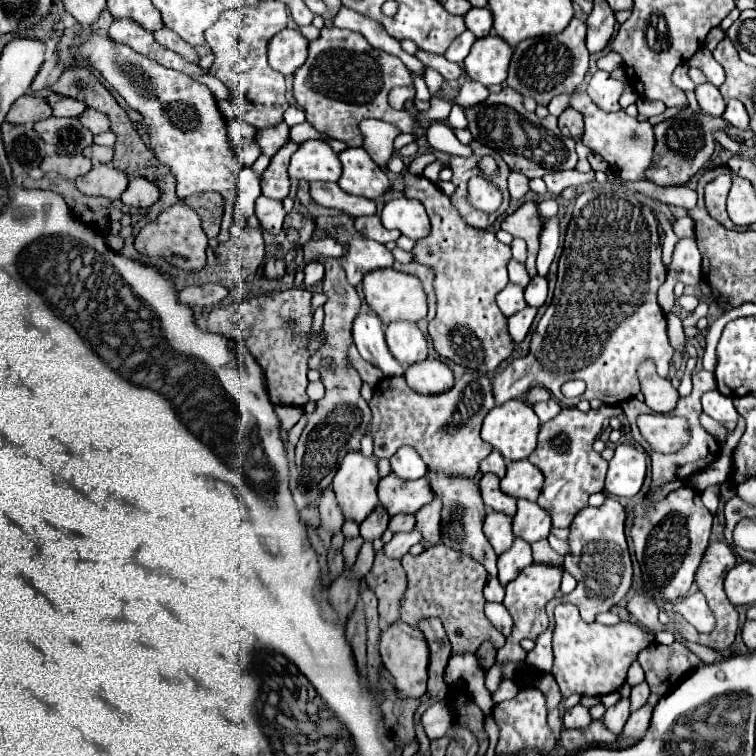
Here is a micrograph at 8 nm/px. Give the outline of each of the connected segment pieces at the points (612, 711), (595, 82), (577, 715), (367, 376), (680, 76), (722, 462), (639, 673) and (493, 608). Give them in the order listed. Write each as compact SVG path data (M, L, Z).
M620 699L616 705L606 709L602 721L614 735L620 735L624 725L626 725L626 721L628 721L628 715L630 715L630 701L628 699Z
M596 71L588 83L588 95L600 109L622 109L618 99L626 83L616 81L606 71Z
M580 703L574 705L572 709L566 709L566 713L564 713L564 727L566 729L584 729L590 725L590 721L592 721L590 711Z
M350 345L350 349L348 349L348 361L350 361L350 365L358 371L358 375L362 377L362 381L368 381L368 383L376 385L376 383L384 377L384 373L382 373L380 369L372 367L370 363L366 363L366 361L360 357L360 353L356 351L354 345Z
M682 63L682 65L676 67L676 71L674 71L674 75L672 75L672 81L674 81L676 87L680 87L682 91L692 91L692 89L696 87L694 81L688 77L688 65L686 65L686 63Z
M720 455L714 463L710 463L710 467L706 467L704 471L698 471L688 481L698 491L704 491L710 485L722 485L722 483L730 481L732 479L732 473L734 473L732 457L730 455Z
M634 661L632 665L630 665L630 669L628 669L628 679L626 679L630 685L638 685L638 683L642 683L644 681L644 671L642 671L642 667L640 667L640 663L638 661Z
M486 603L486 617L504 635L508 635L508 631L512 631L512 615L508 613L508 609L502 603Z

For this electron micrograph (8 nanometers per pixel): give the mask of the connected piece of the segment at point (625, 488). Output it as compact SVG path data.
M618 445L608 467L604 491L618 497L634 497L646 479L646 453L634 445Z

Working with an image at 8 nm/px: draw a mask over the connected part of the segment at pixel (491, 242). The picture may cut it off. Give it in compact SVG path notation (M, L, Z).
M406 173L404 179L406 179L406 197L416 197L418 201L422 201L422 205L426 207L428 217L432 221L430 235L416 241L416 247L412 249L412 253L414 253L414 261L430 265L436 271L434 291L436 291L436 299L438 299L438 311L436 311L436 317L432 319L432 325L428 325L428 333L432 337L434 349L442 357L446 357L466 369L472 369L478 373L496 371L498 365L504 359L508 359L514 351L514 341L508 333L506 315L500 311L500 307L496 307L496 295L508 285L506 265L508 265L508 259L512 257L510 245L500 243L496 239L496 235L490 231L474 229L468 223L464 223L464 219L460 219L460 213L452 205L450 197L444 195L440 191L440 187L430 187L430 183L424 177Z

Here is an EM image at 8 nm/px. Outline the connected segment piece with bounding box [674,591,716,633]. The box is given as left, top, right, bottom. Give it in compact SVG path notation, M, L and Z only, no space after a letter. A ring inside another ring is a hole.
M694 591L692 595L688 595L680 603L676 603L674 611L678 611L700 633L708 633L708 631L712 631L712 627L716 627L716 621L714 621L716 617L712 615L712 609L708 607L708 601L704 599L704 595L700 591Z

